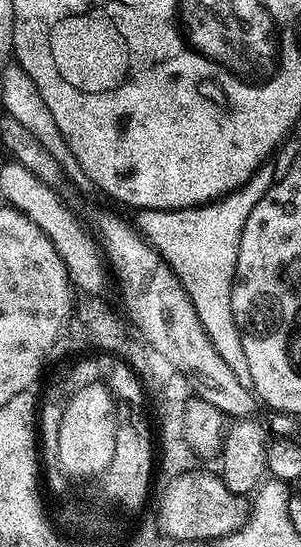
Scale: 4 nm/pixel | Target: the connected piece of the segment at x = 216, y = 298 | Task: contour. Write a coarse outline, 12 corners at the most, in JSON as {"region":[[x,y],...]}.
{"region":[[275,183],[188,210],[137,229],[185,288],[213,348],[250,387],[231,289],[249,212]]}

